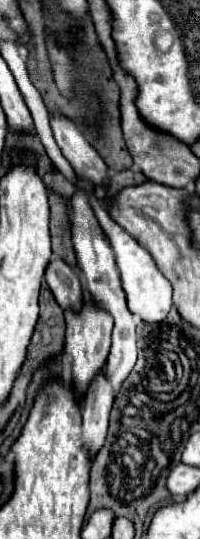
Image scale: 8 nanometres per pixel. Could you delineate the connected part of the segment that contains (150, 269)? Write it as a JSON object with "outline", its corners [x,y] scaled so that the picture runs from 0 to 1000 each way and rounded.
{"outline":[[[460,356],[445,364],[450,380],[470,397],[505,416],[505,423],[525,427],[565,468],[575,468],[575,482],[585,482],[585,497],[605,508],[605,523],[615,523],[615,538],[635,545],[635,568],[645,575],[675,583],[685,594],[725,594],[725,597],[805,597],[825,594],[835,579],[855,575],[865,560],[865,538],[855,527],[835,523],[835,516],[815,516],[815,508],[795,508],[795,497],[775,494],[775,482],[755,479],[755,471],[735,471],[735,464],[715,456],[695,456],[685,442],[655,442],[655,434],[635,434],[635,427],[615,427],[605,419],[560,406],[535,404],[535,393]]]}

